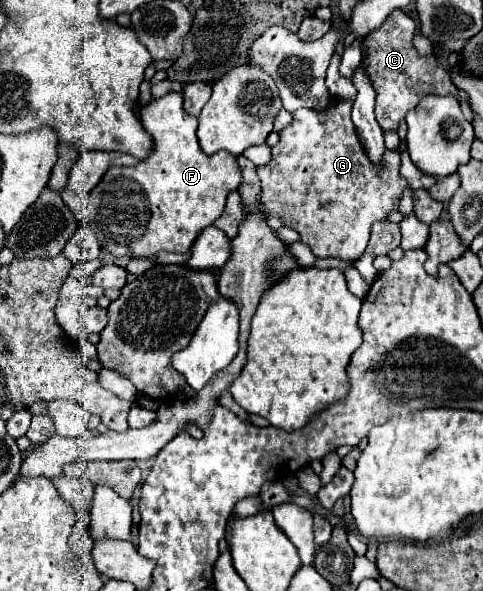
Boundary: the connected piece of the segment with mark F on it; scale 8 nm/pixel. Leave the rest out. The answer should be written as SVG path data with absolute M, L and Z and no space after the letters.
M167 93L159 99L153 99L139 111L143 127L155 139L155 147L149 159L139 161L133 167L111 167L101 183L91 191L89 209L99 207L99 213L91 213L93 217L101 217L101 229L93 229L99 243L107 241L107 251L123 257L145 257L161 251L187 253L193 245L195 237L217 217L221 217L225 199L231 191L237 191L241 183L241 169L237 159L227 151L217 151L213 155L205 155L197 143L197 117L191 117L183 109L181 93Z

